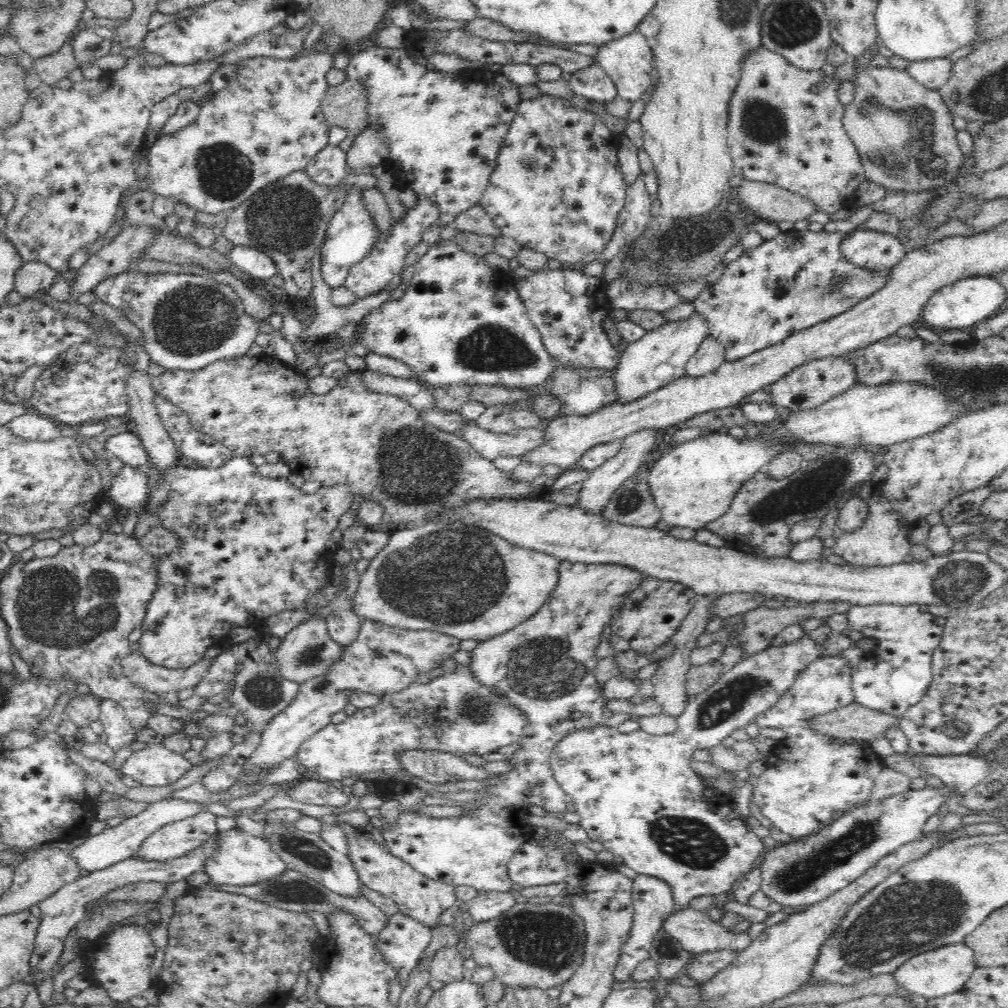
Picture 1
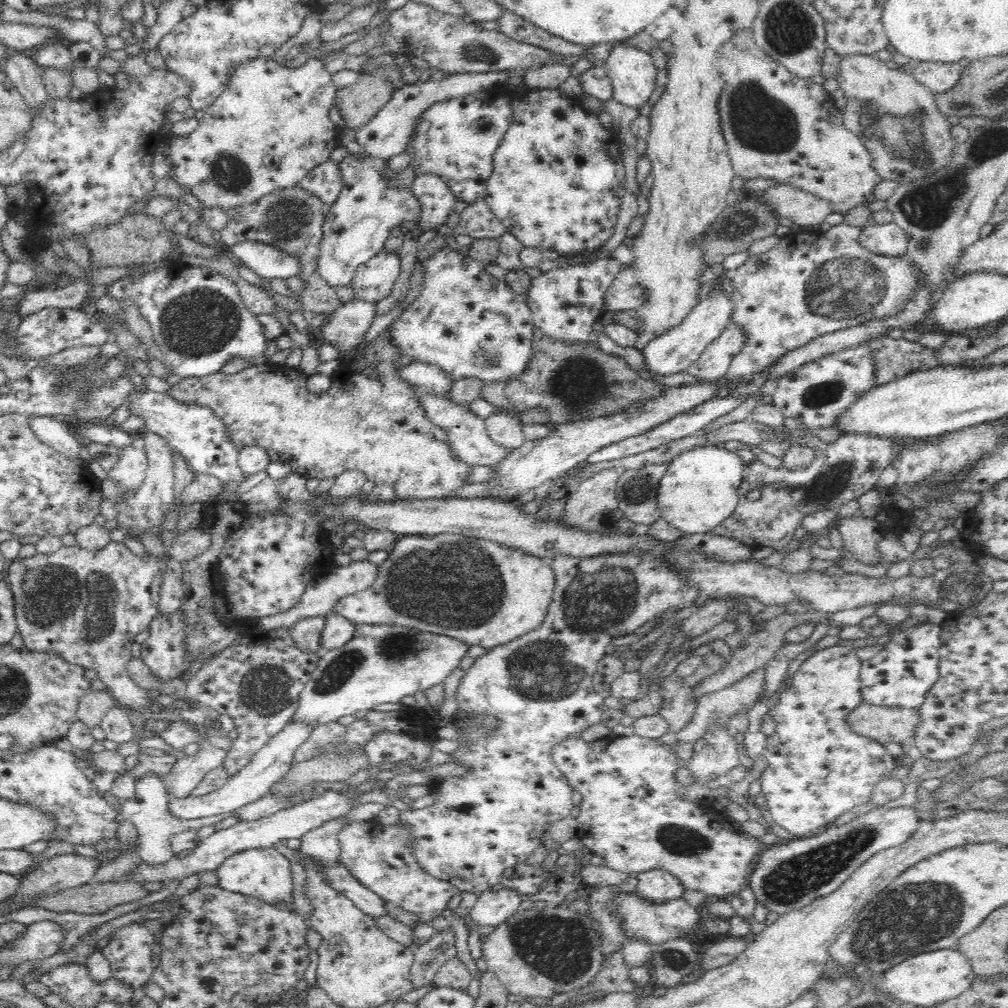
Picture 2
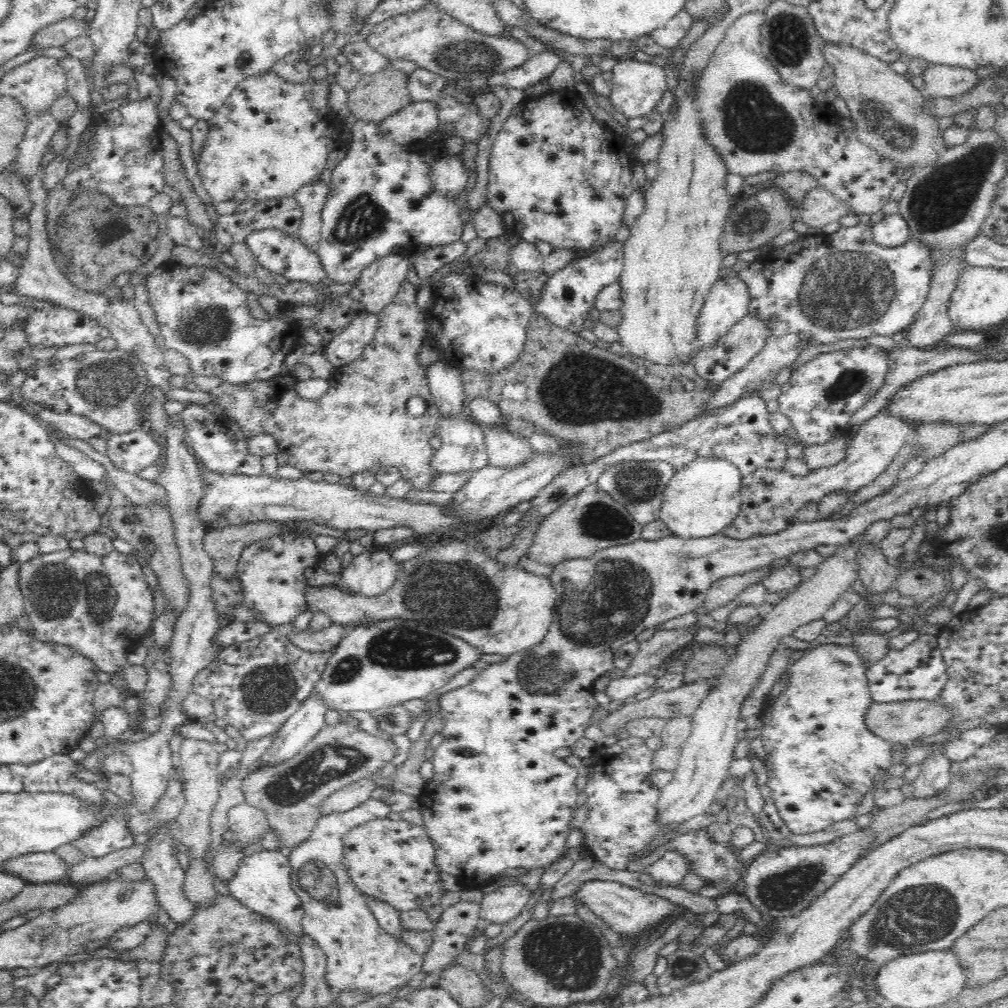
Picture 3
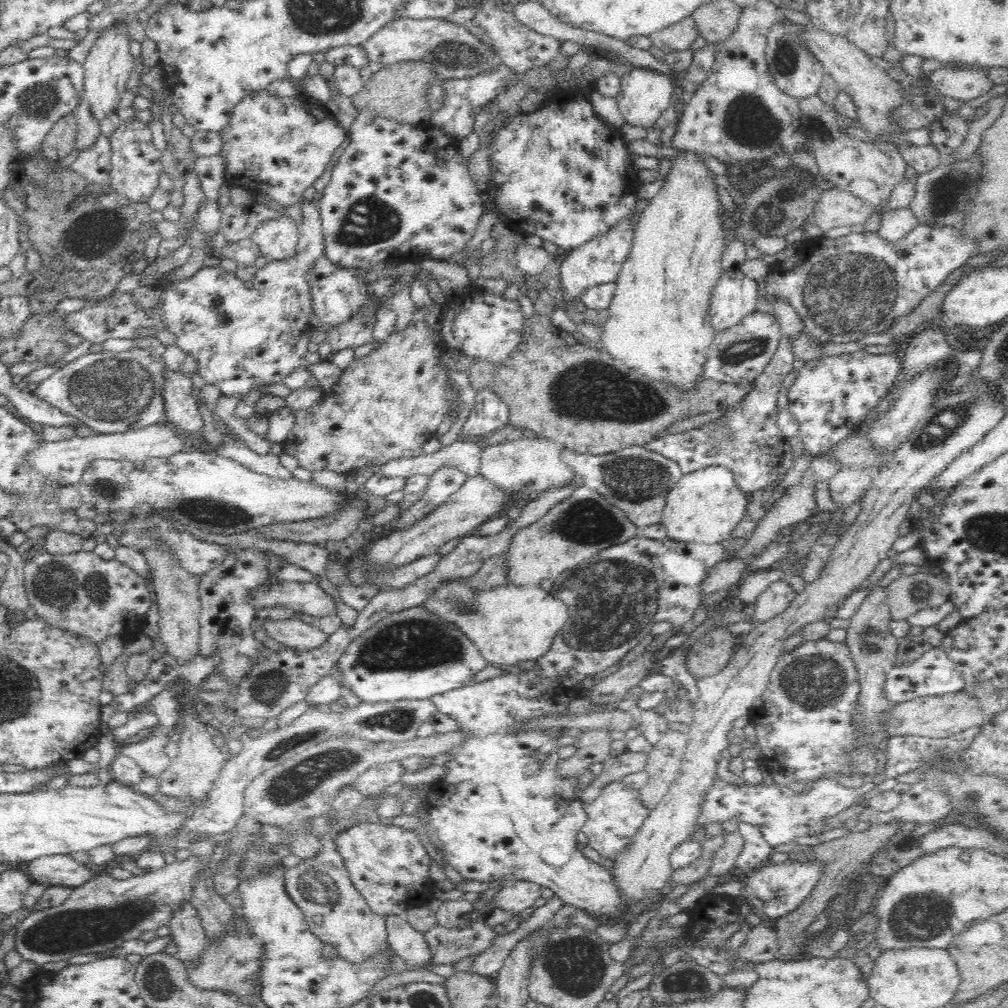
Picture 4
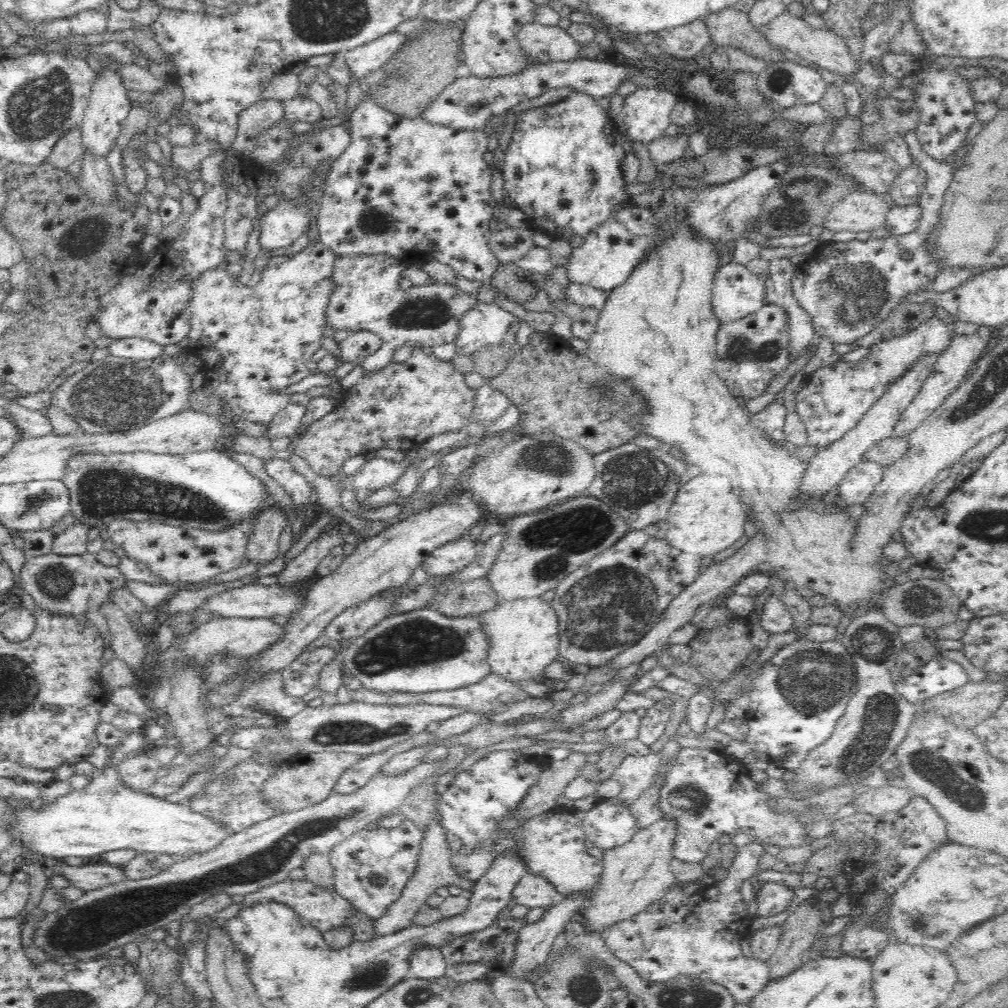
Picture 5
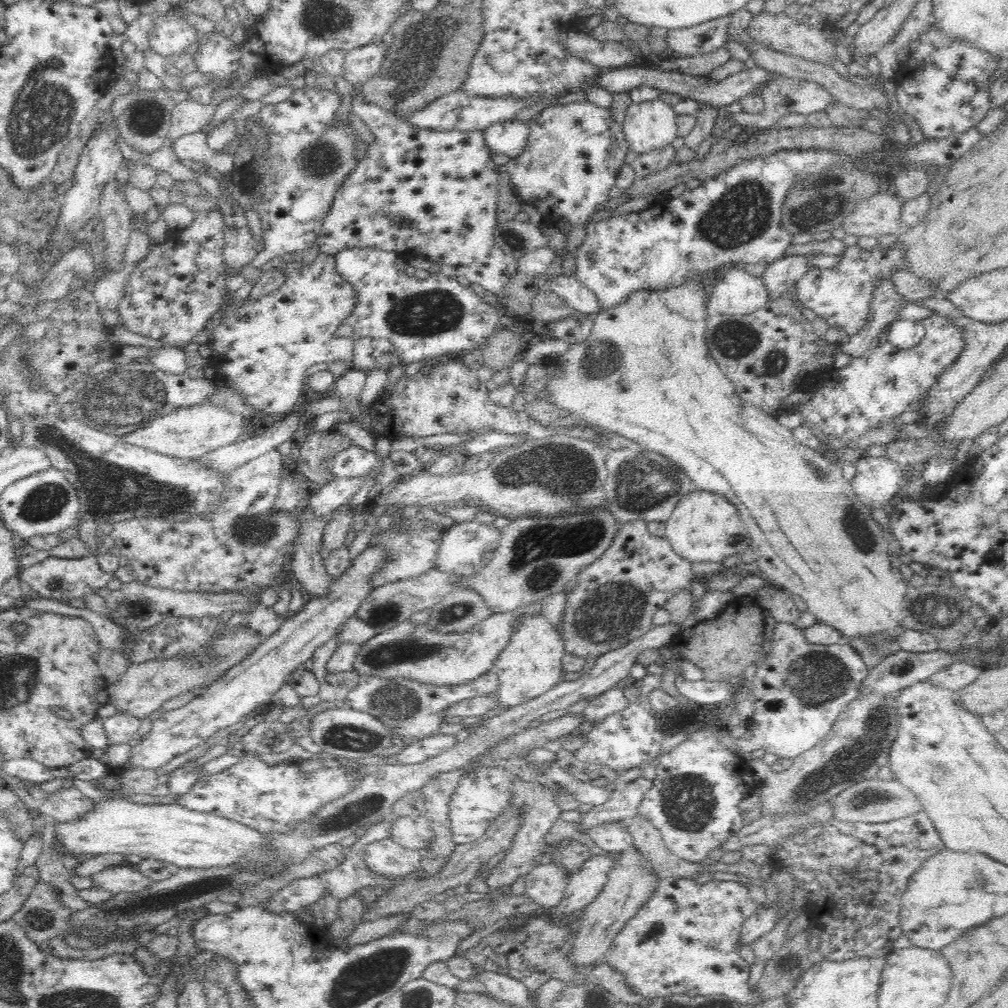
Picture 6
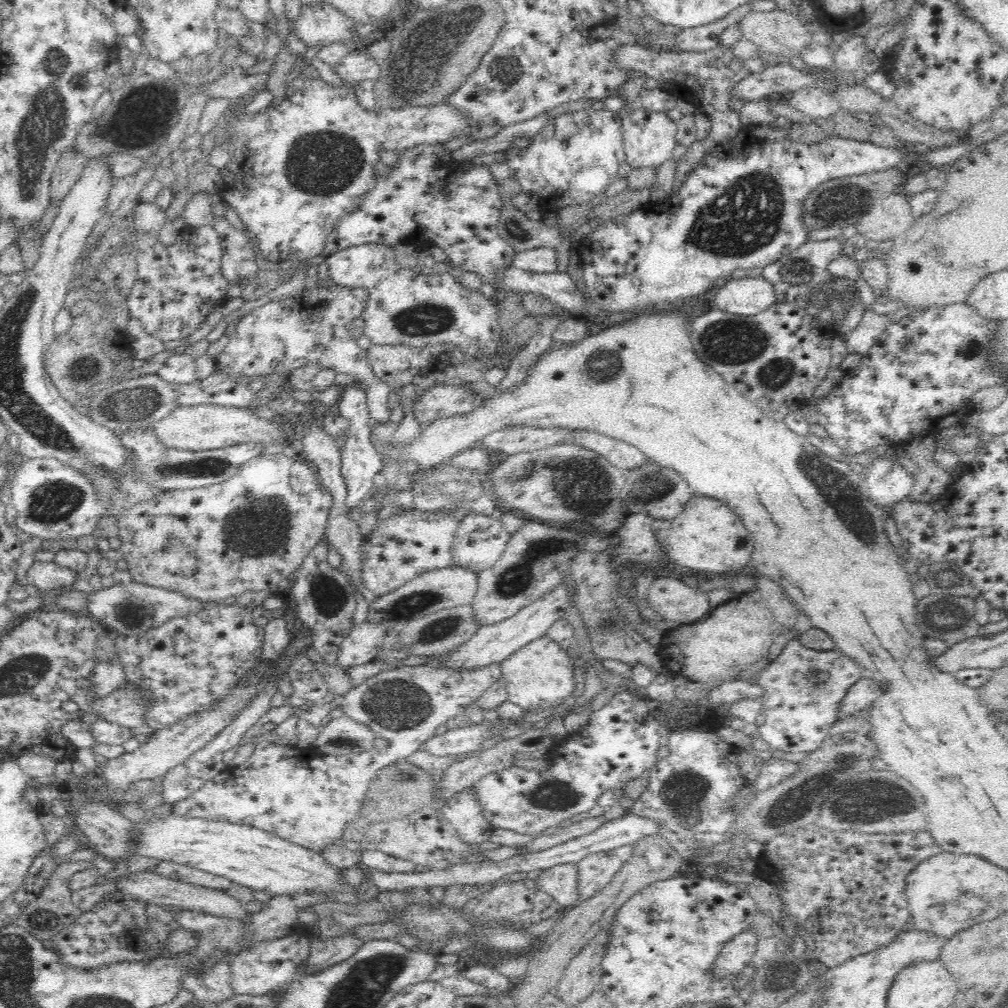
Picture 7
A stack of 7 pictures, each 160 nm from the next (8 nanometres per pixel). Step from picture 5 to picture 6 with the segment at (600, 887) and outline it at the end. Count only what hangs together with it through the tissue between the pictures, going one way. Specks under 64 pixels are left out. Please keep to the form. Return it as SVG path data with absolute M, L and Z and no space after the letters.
M633 847L620 852L620 858L608 872L608 878L598 898L584 909L580 928L574 935L572 952L569 956L571 964L592 967L594 962L601 960L606 950L612 947L616 935L639 911L639 908L646 904L658 886L660 878L651 871L650 865L647 858Z

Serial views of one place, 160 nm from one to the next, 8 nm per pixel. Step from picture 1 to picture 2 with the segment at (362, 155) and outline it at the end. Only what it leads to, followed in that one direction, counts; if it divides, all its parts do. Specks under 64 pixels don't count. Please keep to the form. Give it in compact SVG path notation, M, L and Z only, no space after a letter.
M508 71L448 74L447 78L439 82L430 80L417 86L400 87L395 90L391 102L388 102L370 122L357 130L355 138L368 155L388 161L392 156L398 156L406 150L408 142L414 140L414 134L416 134L416 128L418 128L421 117L434 104L452 98L463 98L481 92L480 90L488 90L500 84L507 84L511 74L512 72Z

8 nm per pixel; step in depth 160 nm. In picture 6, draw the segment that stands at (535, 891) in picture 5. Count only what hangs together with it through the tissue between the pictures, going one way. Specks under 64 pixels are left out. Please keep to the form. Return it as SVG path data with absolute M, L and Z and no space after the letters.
M550 862L534 867L525 878L526 896L550 910L560 904L569 882L564 867Z

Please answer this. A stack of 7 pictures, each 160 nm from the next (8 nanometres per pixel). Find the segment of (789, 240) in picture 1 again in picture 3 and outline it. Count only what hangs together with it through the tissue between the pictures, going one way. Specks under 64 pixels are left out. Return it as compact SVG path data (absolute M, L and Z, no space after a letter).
M858 223L854 227L841 226L836 232L829 235L821 231L810 232L802 235L797 241L793 241L783 247L772 247L737 274L738 277L746 283L748 293L750 293L750 304L748 306L749 315L756 316L765 322L770 321L772 323L770 326L772 327L772 334L770 334L770 338L766 340L764 350L762 350L754 360L750 360L740 372L736 372L732 378L720 384L718 392L716 392L716 394L712 396L712 400L704 406L704 412L700 415L704 415L711 410L732 404L733 402L736 402L740 396L745 395L746 393L751 393L758 389L765 390L771 386L778 372L780 372L785 366L790 366L795 362L804 343L828 344L836 342L836 340L848 340L852 338L858 340L868 338L868 336L872 335L891 336L896 334L896 332L904 330L906 326L910 326L915 322L916 314L921 310L922 306L924 306L924 302L926 302L926 296L928 296L928 290L930 290L930 282L932 282L932 270L934 270L934 255L932 255L932 249L930 249L928 245L924 245L922 241L914 239L914 237L911 236L900 246L880 246L878 243L874 242L874 239L872 239L871 225L866 225L866 223Z

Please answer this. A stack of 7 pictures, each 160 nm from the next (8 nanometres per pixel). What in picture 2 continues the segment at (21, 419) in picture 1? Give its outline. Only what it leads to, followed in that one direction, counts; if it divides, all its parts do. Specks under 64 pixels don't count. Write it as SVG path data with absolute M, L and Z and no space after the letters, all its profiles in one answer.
M40 416L30 417L28 423L30 423L30 429L34 431L34 435L42 442L68 458L80 459L82 440L62 421L56 421L51 416Z

